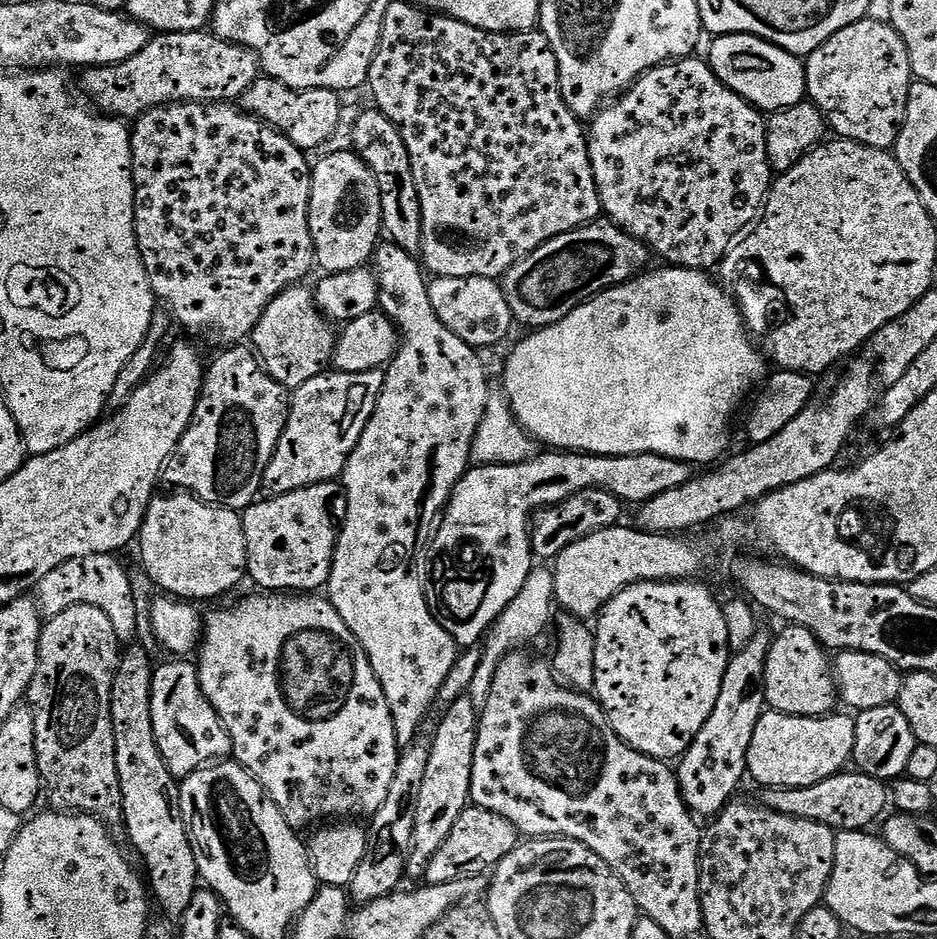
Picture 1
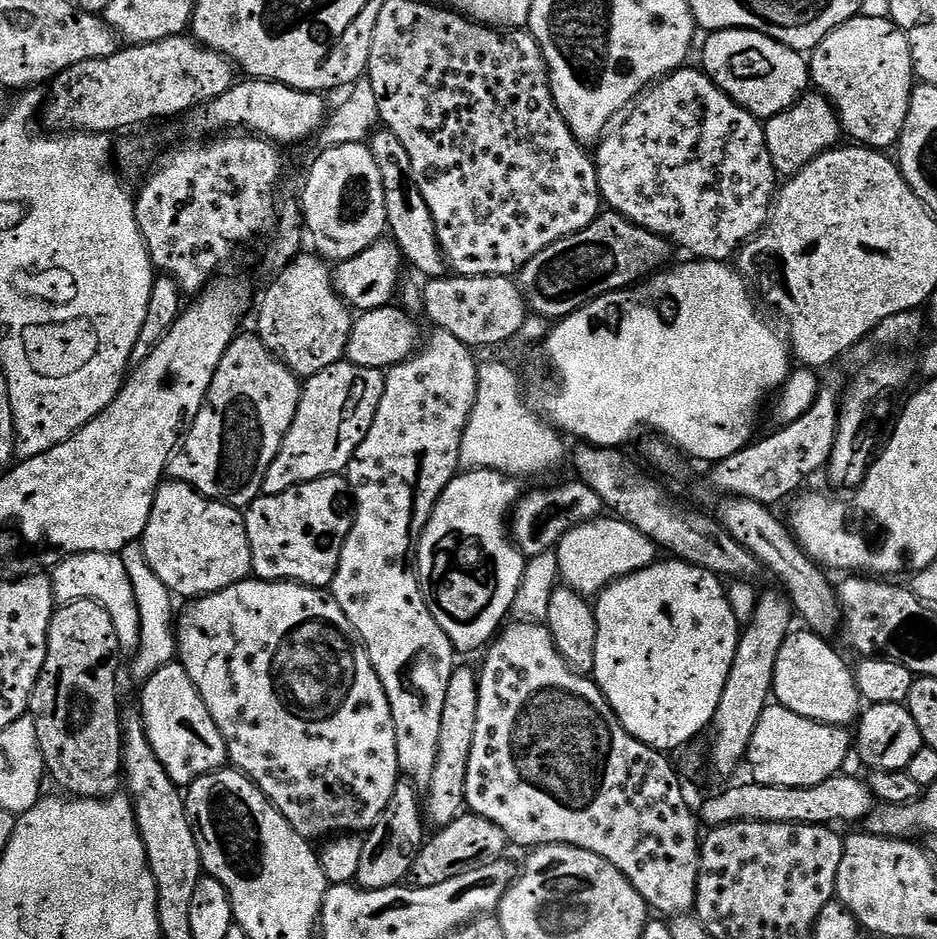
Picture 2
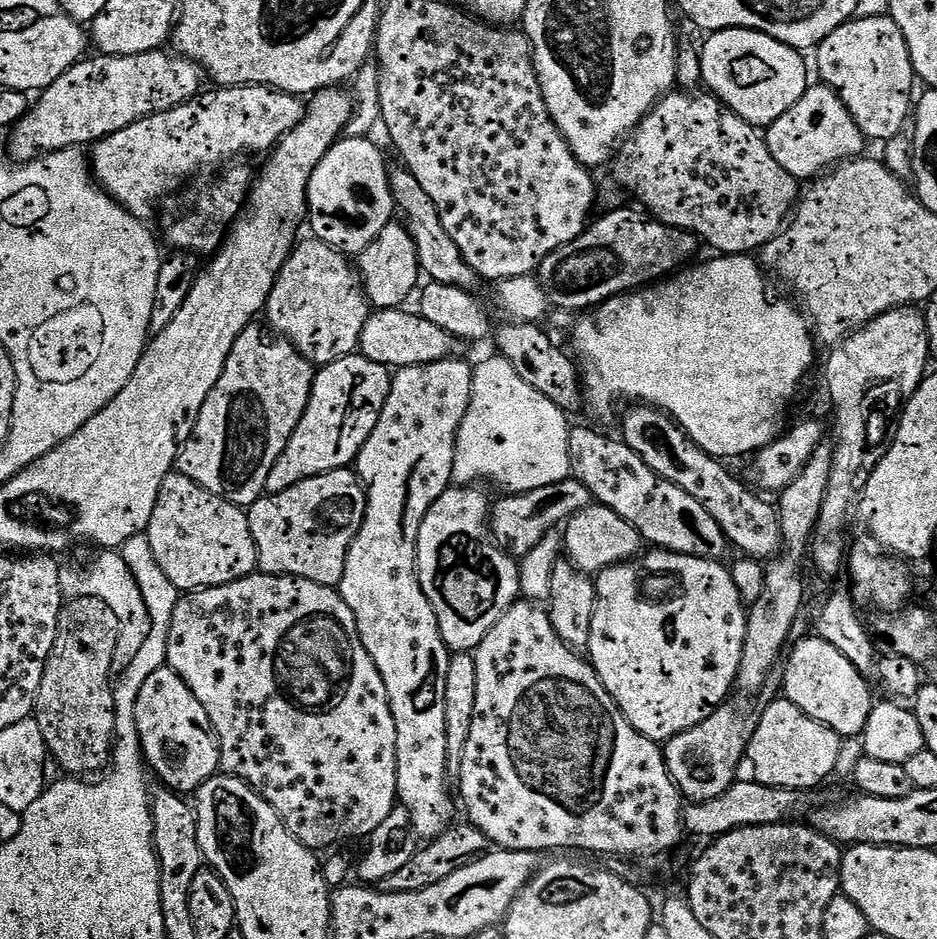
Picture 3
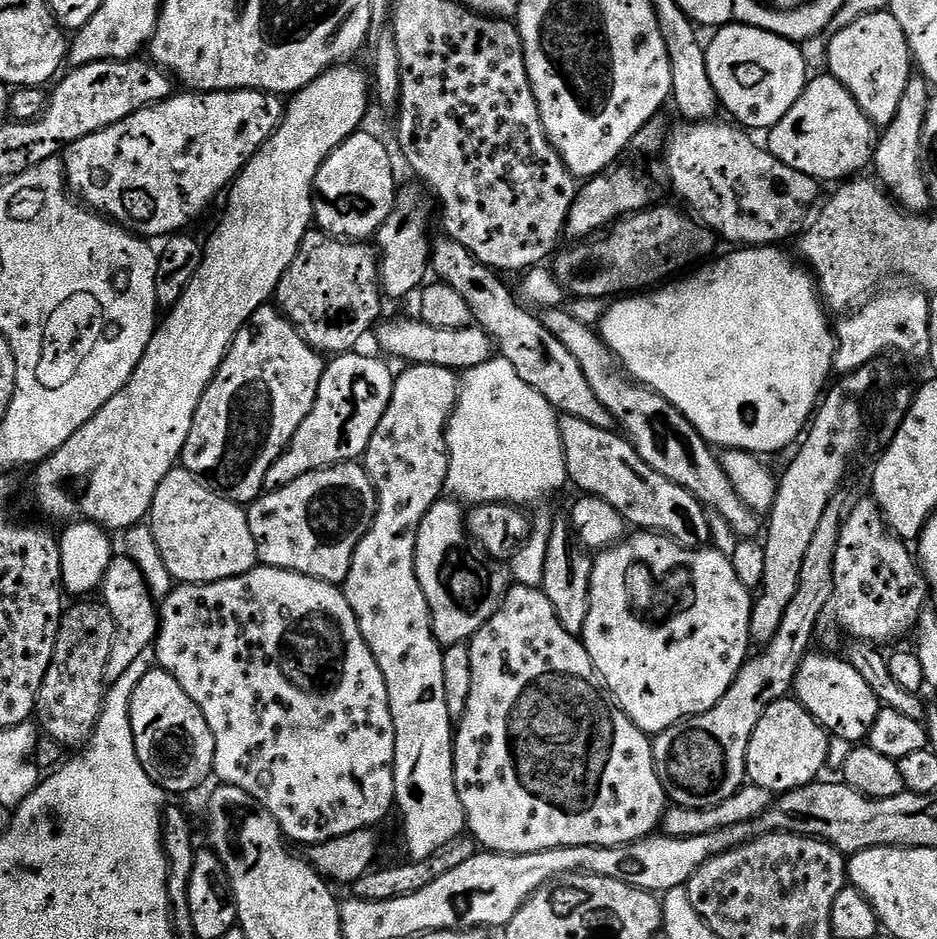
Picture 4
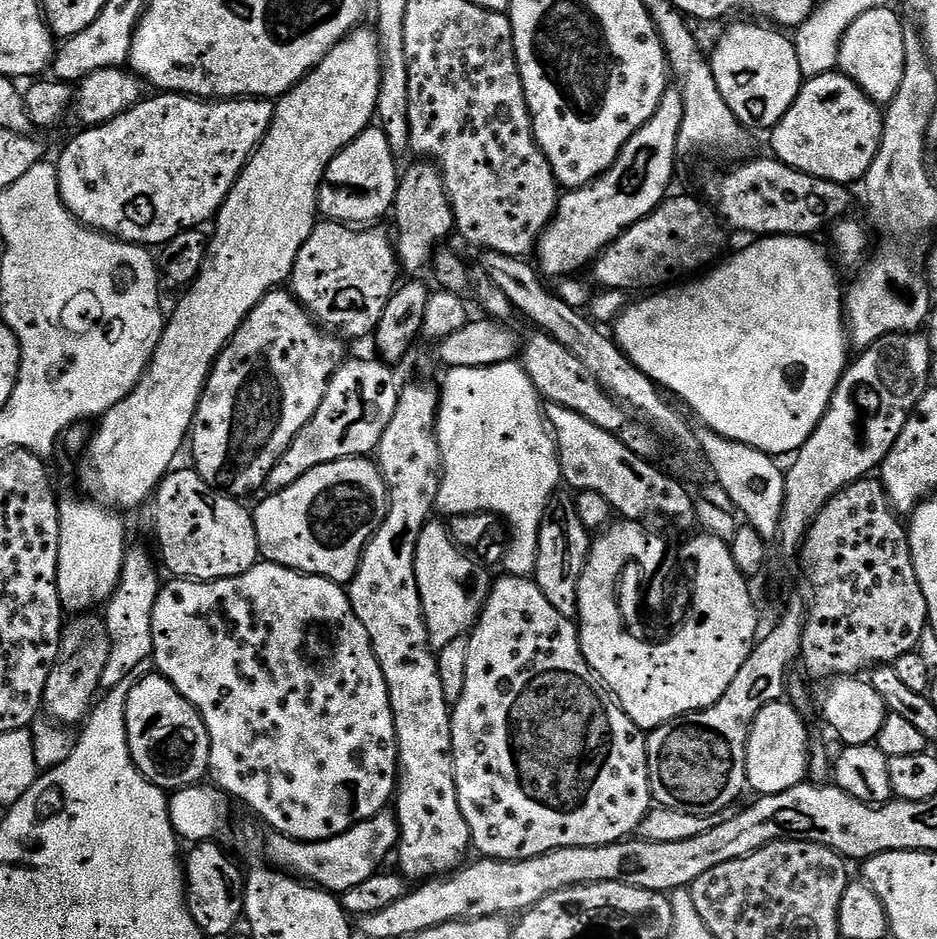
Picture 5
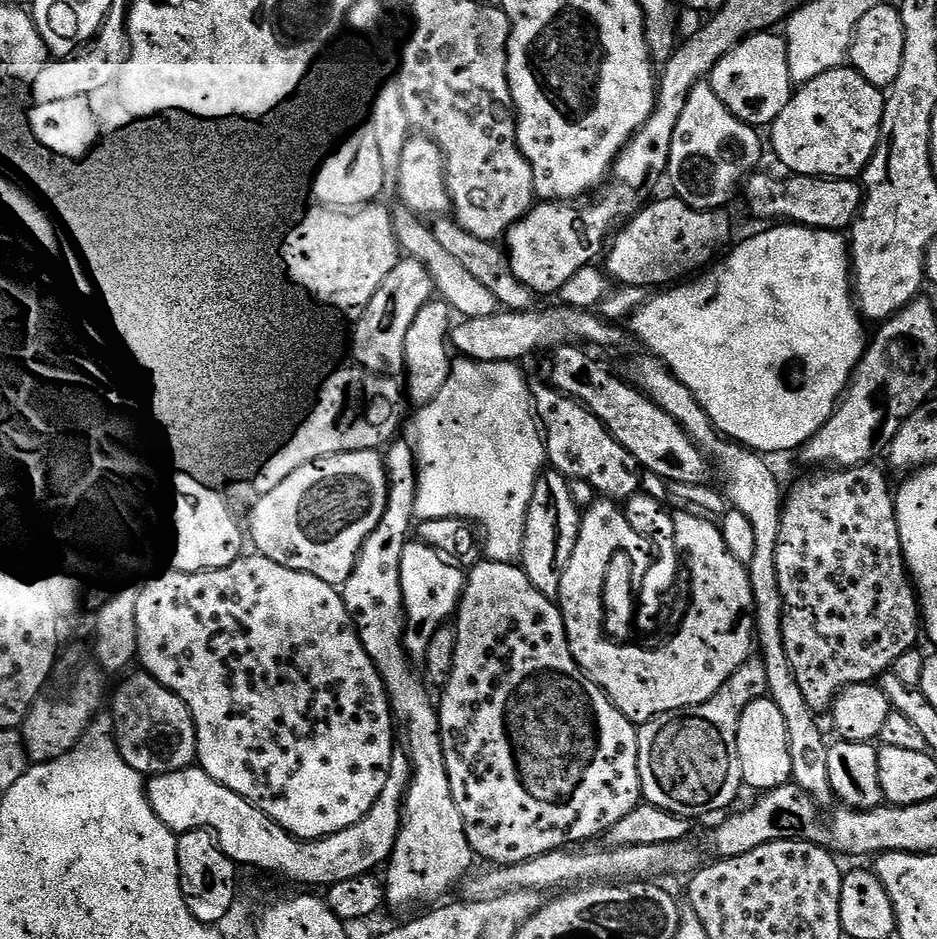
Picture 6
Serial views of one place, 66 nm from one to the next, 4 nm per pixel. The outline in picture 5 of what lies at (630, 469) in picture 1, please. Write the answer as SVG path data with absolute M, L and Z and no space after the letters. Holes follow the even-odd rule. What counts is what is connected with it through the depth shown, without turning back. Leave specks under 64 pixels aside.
M429 522L425 524L416 547L416 581L420 591L420 601L424 607L424 623L428 625L429 635L444 634L448 636L465 635L476 623L477 617L484 609L484 604L488 601L488 591L493 586L493 581L488 580L487 567L481 566L469 553L460 551L456 543L452 540L447 527L443 523L435 524Z

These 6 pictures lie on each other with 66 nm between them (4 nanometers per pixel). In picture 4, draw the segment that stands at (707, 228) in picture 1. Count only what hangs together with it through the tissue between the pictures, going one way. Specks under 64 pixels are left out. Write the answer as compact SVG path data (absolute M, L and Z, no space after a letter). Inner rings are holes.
M715 119L688 122L684 129L667 133L662 161L679 203L732 246L776 246L787 236L795 237L817 207L821 185L774 158L767 147L759 148L735 123L716 123Z

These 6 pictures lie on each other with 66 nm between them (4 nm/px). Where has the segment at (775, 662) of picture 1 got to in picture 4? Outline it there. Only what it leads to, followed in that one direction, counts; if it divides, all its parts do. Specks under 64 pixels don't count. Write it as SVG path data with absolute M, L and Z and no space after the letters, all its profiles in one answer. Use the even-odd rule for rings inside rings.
M805 656L796 672L794 696L835 739L837 736L840 740L856 740L852 742L867 741L882 707L866 678L847 659L835 660L832 656Z

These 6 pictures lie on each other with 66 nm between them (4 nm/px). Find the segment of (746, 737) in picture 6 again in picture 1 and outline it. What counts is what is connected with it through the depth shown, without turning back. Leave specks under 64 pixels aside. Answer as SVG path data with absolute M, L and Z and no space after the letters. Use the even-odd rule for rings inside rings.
M766 710L758 718L758 726L754 726L754 738L750 738L748 751L747 775L766 788L797 788L798 786L814 786L814 782L822 782L834 774L845 771L849 767L854 750L854 730L856 721L850 715L836 716L791 716L785 712Z

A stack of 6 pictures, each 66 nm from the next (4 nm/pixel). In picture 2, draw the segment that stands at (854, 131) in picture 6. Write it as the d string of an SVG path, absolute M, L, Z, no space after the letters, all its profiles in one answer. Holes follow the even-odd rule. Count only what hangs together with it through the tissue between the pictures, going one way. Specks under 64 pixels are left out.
M819 94L808 95L801 95L792 107L767 121L764 133L772 155L772 165L775 166L777 173L795 174L801 168L805 168L814 157L829 152L831 148L841 143L840 117L837 116L831 102Z

